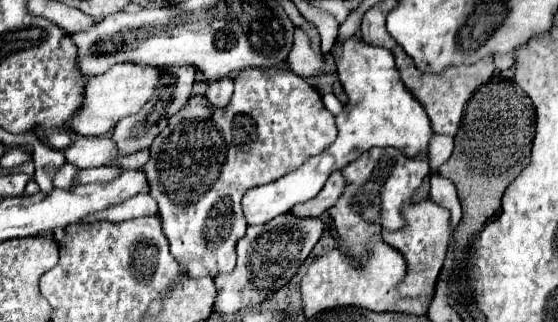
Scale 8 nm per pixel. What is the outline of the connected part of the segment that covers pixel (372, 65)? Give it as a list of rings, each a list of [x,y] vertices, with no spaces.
[[[351,37],[345,41],[337,57],[337,73],[349,101],[335,117],[339,131],[335,143],[275,183],[249,189],[243,197],[243,213],[249,225],[263,225],[277,215],[287,213],[293,205],[313,199],[333,171],[341,171],[371,147],[395,147],[407,153],[409,159],[429,149],[429,141],[435,135],[431,121],[423,105],[401,83],[401,77],[395,69],[395,59],[387,49],[363,45]]]

